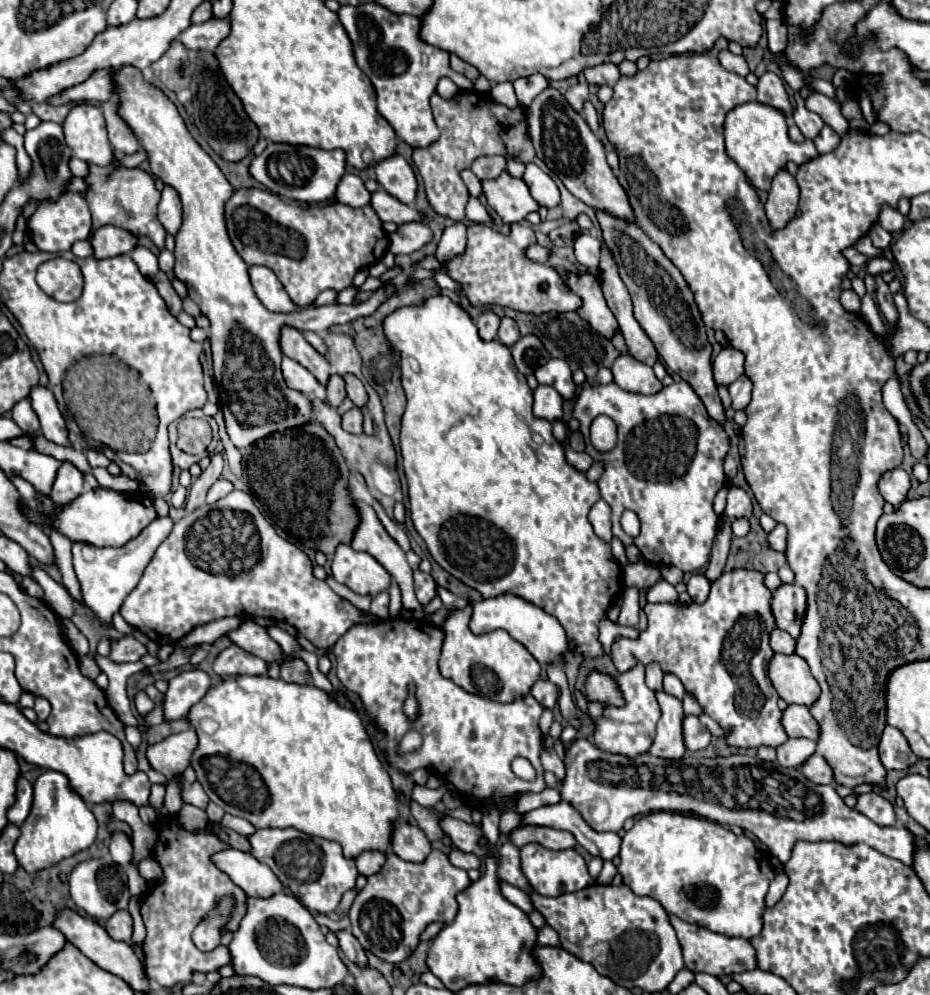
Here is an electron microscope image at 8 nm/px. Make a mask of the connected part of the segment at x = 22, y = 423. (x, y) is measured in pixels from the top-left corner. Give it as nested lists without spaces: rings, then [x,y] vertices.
[[[30,398],[20,400],[14,408],[12,408],[12,420],[24,430],[24,432],[40,432],[40,422],[38,416],[30,404]]]

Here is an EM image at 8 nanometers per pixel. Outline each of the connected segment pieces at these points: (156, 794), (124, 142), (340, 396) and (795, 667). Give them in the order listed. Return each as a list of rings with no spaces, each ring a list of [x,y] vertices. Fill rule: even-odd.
[[[154,784],[151,786],[149,803],[154,809],[158,809],[163,805],[166,793],[166,785]]]
[[[108,100],[108,102],[102,104],[102,110],[104,110],[104,116],[106,116],[108,138],[110,138],[114,152],[134,154],[140,148],[138,138],[134,136],[134,132],[130,132],[130,126],[118,116],[118,102]]]
[[[334,374],[330,376],[330,382],[326,386],[326,392],[328,392],[328,404],[338,408],[342,404],[342,400],[346,398],[346,388],[344,388],[344,378],[340,374]]]
[[[774,654],[770,660],[770,680],[786,704],[812,706],[818,700],[818,682],[798,654]]]

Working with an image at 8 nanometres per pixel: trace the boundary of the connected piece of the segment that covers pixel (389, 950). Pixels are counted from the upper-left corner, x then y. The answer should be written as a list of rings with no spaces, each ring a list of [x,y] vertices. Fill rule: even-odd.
[[[432,850],[422,864],[406,862],[394,852],[388,852],[382,870],[368,876],[364,890],[354,898],[348,914],[352,922],[352,934],[358,938],[364,950],[372,952],[380,960],[386,960],[388,964],[400,964],[420,944],[420,934],[428,924],[450,924],[454,920],[454,916],[458,914],[456,894],[466,890],[468,886],[470,878],[466,870],[452,866],[446,854],[440,850]],[[408,894],[416,894],[416,898],[420,900],[418,912],[408,912],[408,908],[404,906],[404,898]]]

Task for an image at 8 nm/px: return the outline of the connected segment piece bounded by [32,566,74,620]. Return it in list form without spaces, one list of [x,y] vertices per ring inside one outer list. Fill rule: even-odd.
[[[32,566],[32,574],[34,574],[34,580],[42,586],[44,590],[44,602],[64,620],[72,618],[74,614],[74,602],[70,598],[70,594],[66,592],[64,586],[60,586],[58,582],[54,582],[42,568],[38,566]]]

